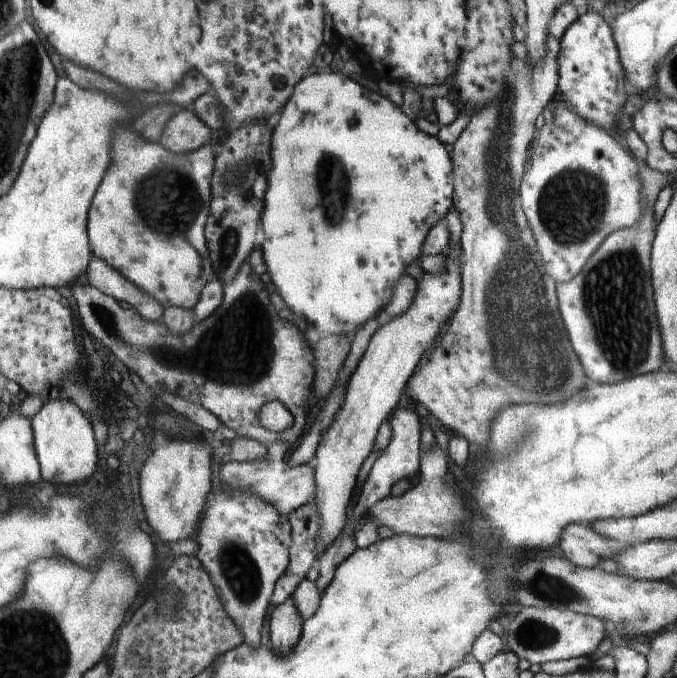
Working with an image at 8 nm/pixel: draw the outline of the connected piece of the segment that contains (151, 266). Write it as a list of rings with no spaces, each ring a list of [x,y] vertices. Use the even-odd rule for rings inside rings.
[[[130,130],[114,140],[114,168],[92,204],[89,233],[95,256],[106,260],[163,308],[193,308],[212,272],[204,226],[210,214],[212,146],[172,153]]]

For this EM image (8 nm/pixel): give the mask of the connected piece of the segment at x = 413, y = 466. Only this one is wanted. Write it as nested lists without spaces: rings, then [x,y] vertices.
[[[401,406],[398,412],[394,412],[390,420],[392,425],[392,438],[388,446],[380,449],[380,456],[374,462],[362,492],[356,497],[356,506],[354,508],[372,508],[374,504],[378,504],[380,500],[386,498],[392,492],[392,486],[402,478],[410,481],[418,480],[418,472],[420,468],[420,433],[423,422],[419,420],[416,412]]]

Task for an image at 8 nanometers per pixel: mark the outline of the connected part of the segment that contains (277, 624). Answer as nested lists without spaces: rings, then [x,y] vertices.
[[[292,597],[284,600],[282,604],[274,605],[270,616],[272,650],[281,655],[290,654],[302,636],[303,624],[302,618],[296,610],[296,604],[292,602]]]

